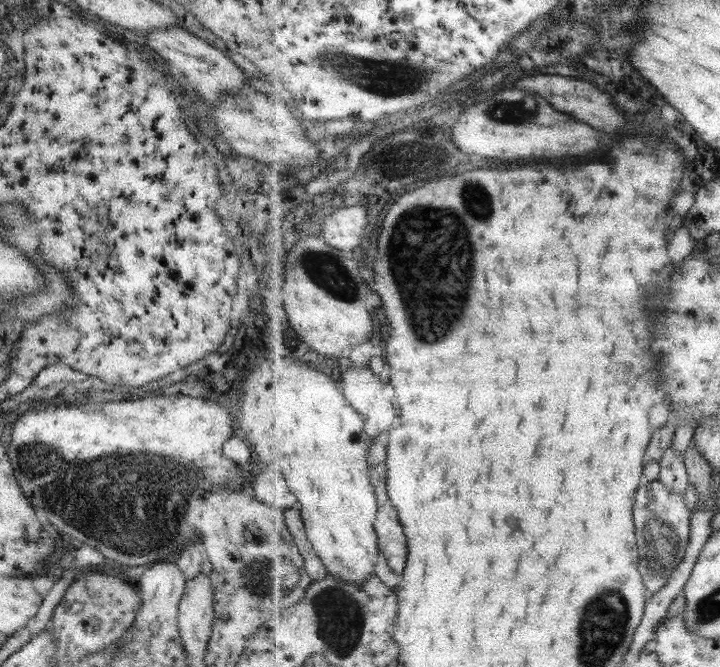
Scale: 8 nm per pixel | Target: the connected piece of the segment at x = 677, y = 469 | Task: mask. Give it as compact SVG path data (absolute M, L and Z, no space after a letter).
M672 445L663 454L659 464L661 465L660 482L664 482L672 490L672 494L684 496L686 488L691 485L685 455L682 456Z

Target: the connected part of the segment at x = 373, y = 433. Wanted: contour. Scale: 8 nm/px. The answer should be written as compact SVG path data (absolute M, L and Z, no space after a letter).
M351 366L342 374L343 391L352 406L367 419L366 430L372 440L386 435L392 428L398 412L392 402L384 396L382 377L372 372L370 367Z

